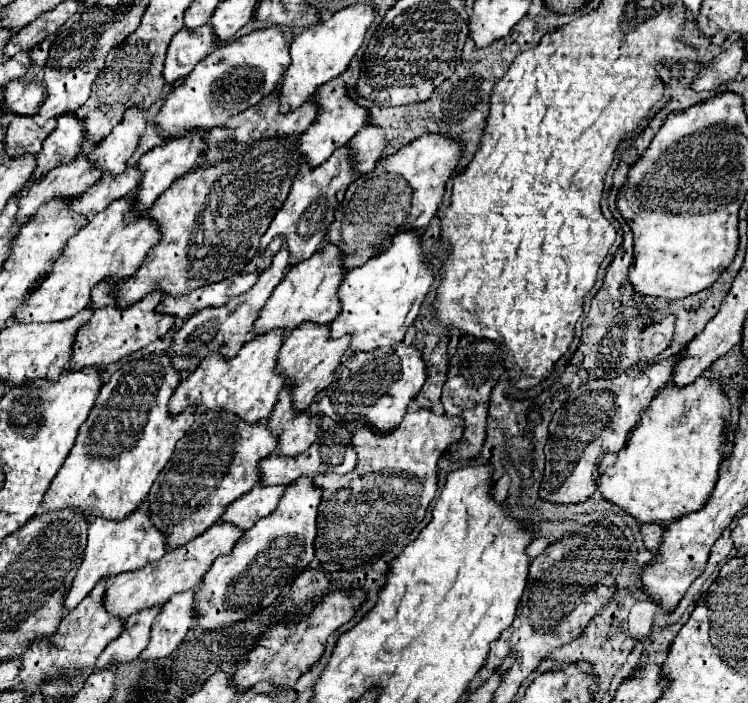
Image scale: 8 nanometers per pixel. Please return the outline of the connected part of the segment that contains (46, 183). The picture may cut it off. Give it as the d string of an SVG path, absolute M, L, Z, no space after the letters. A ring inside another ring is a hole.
M79 154L69 164L59 164L53 172L49 172L39 184L35 184L27 198L21 198L21 208L17 212L17 220L25 224L37 208L53 196L61 198L77 198L81 196L93 182L101 178L101 168L93 168L89 158Z

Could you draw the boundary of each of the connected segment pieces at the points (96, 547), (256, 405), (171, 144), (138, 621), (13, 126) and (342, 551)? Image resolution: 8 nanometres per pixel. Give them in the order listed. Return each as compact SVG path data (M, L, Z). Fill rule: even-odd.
M141 504L129 516L125 516L125 520L105 520L105 518L93 520L93 524L89 524L89 540L85 548L85 558L73 580L69 596L65 600L65 608L75 608L103 576L137 570L153 560L159 560L167 550L169 548L165 544L165 534L153 528L153 522L149 520L149 508L145 504Z
M273 328L273 332L265 332L265 336L255 336L251 342L245 342L235 358L225 358L221 352L209 352L205 360L177 386L169 410L173 414L183 408L197 404L209 410L227 410L233 412L247 422L263 420L271 414L279 392L287 384L285 376L277 372L277 354L285 340L285 332L281 328Z
M195 128L195 132L187 132L185 136L165 140L161 146L157 146L151 152L147 152L145 156L141 156L137 166L145 172L145 176L143 176L143 180L139 184L139 190L137 190L135 208L137 210L151 208L153 202L173 184L173 180L177 180L179 176L183 176L187 170L191 170L195 164L201 162L199 158L201 158L203 152L205 152L205 138L203 138L203 132Z
M153 606L153 608L141 610L133 616L129 616L129 620L125 620L125 630L121 632L121 636L117 640L107 644L105 652L97 658L95 668L101 670L101 668L107 668L111 662L127 664L127 662L135 660L149 644L151 624L159 612L161 612L161 606Z
M15 116L5 130L5 150L13 158L27 152L37 154L41 150L41 142L51 132L53 128L49 126L37 126L33 116Z
M419 408L407 412L403 422L389 434L369 426L359 428L351 438L359 456L357 468L345 476L321 474L313 478L313 484L323 488L315 556L323 564L337 564L341 570L351 570L399 546L423 520L429 502L435 498L437 460L449 444L461 438L463 424L465 420L457 416ZM391 472L397 476L391 476ZM371 490L377 494L369 496Z

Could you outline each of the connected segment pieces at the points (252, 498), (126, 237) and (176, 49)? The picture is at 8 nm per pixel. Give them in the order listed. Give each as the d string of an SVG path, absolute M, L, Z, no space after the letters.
M257 484L255 488L251 488L249 494L241 496L241 500L235 500L225 510L223 520L231 522L231 524L235 524L235 526L239 526L243 530L247 530L259 518L271 514L277 508L277 504L279 504L279 500L281 500L285 490L287 488L277 488L277 484L269 486L269 488L265 488L263 484Z
M131 192L131 196L115 200L113 204L109 204L109 208L105 208L105 212L93 216L85 228L81 228L75 236L69 238L63 254L53 264L49 276L31 292L27 304L15 312L15 320L55 322L71 318L73 314L89 306L91 288L97 282L105 278L113 278L117 282L137 272L137 268L145 260L145 254L161 240L161 234L157 222L153 222L147 212L141 212L131 222L125 220L125 216L133 212L133 198L135 192Z
M209 22L195 30L183 28L181 32L177 32L165 56L163 76L167 76L167 82L185 78L193 70L193 66L215 48L215 42L217 36L213 36L213 26Z

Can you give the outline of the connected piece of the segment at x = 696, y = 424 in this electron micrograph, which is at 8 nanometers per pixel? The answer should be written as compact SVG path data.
M701 376L701 380L695 380L689 384L689 388L669 388L669 384L661 386L645 410L645 416L641 416L637 428L633 428L629 434L625 446L615 454L615 462L601 468L597 488L601 490L603 498L619 504L643 524L659 520L669 524L679 516L699 510L711 496L719 476L719 466L723 462L721 448L725 444L725 426L729 416L729 398L717 380Z

